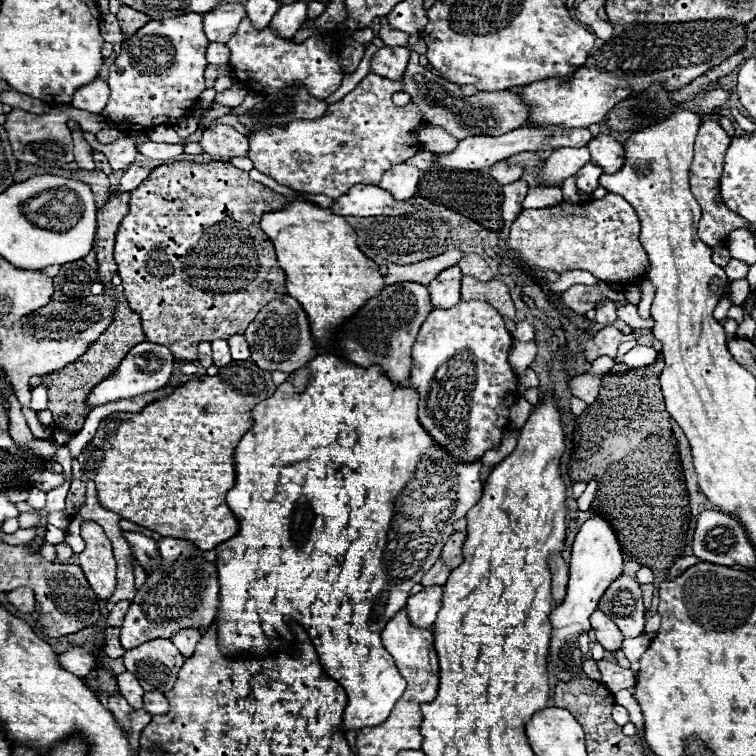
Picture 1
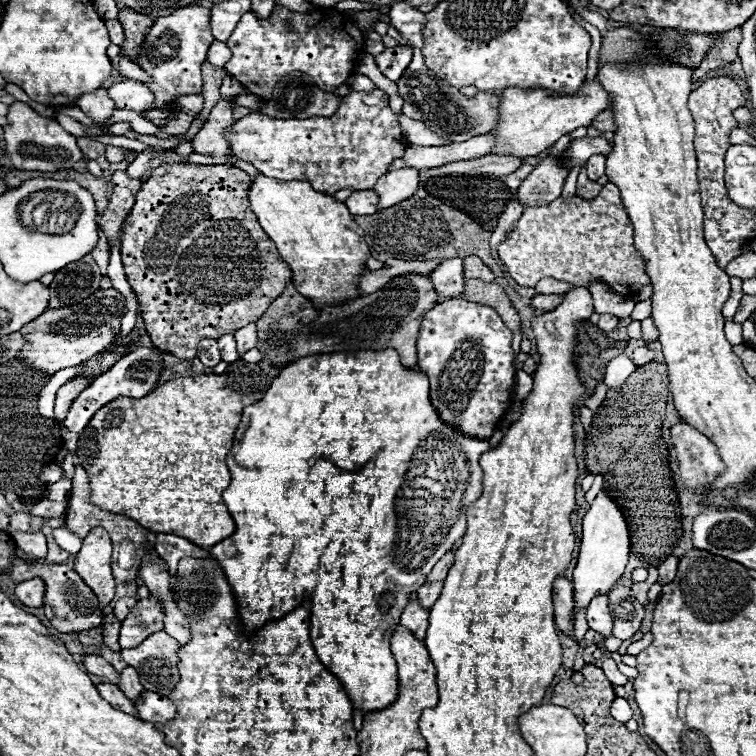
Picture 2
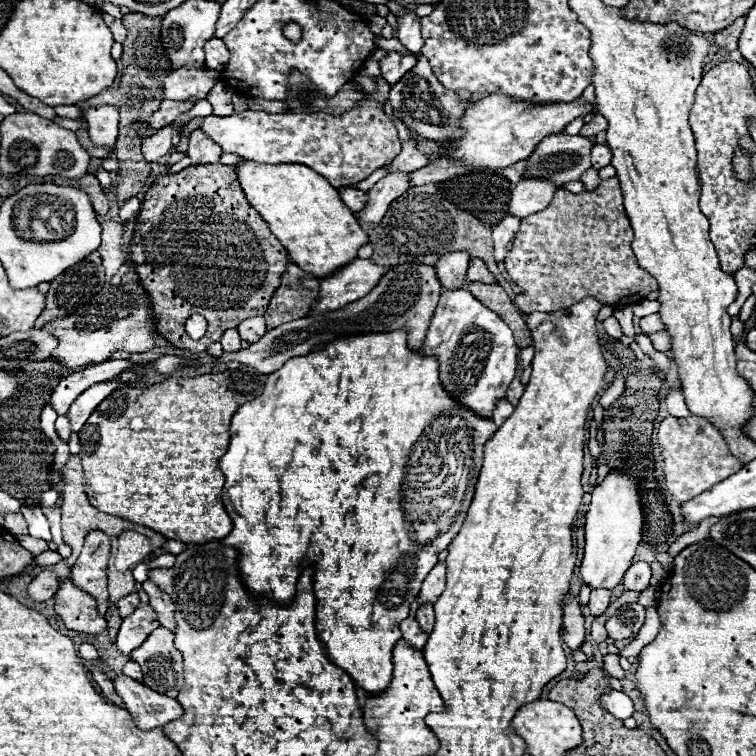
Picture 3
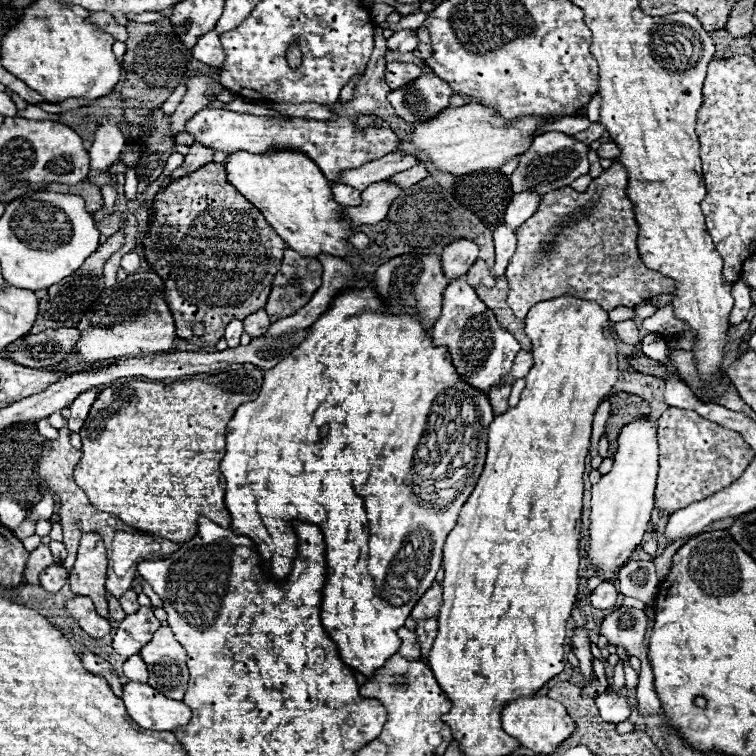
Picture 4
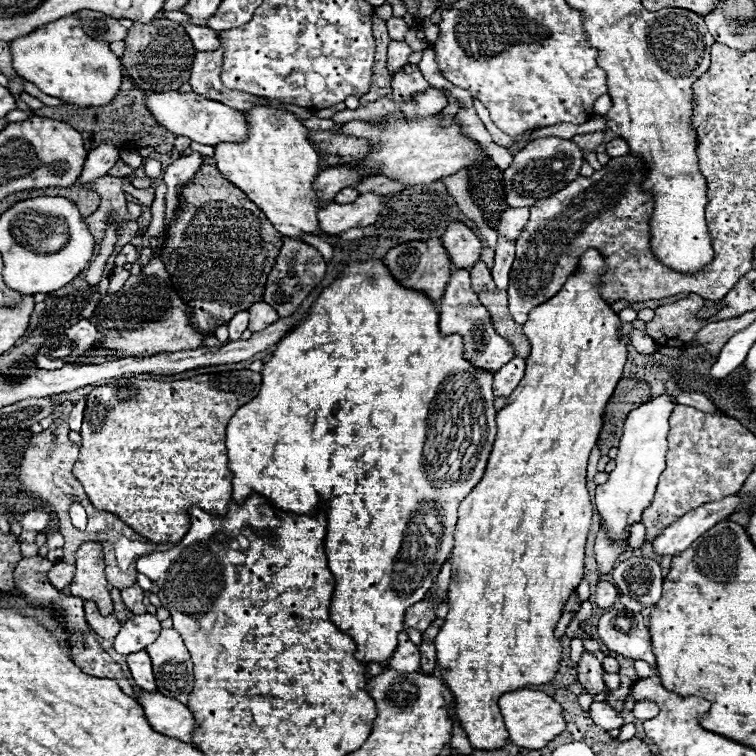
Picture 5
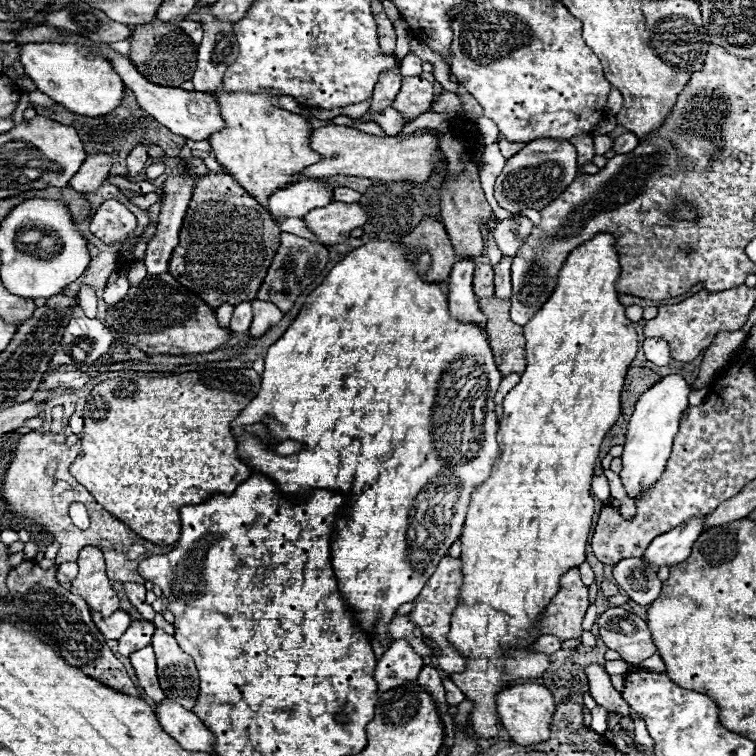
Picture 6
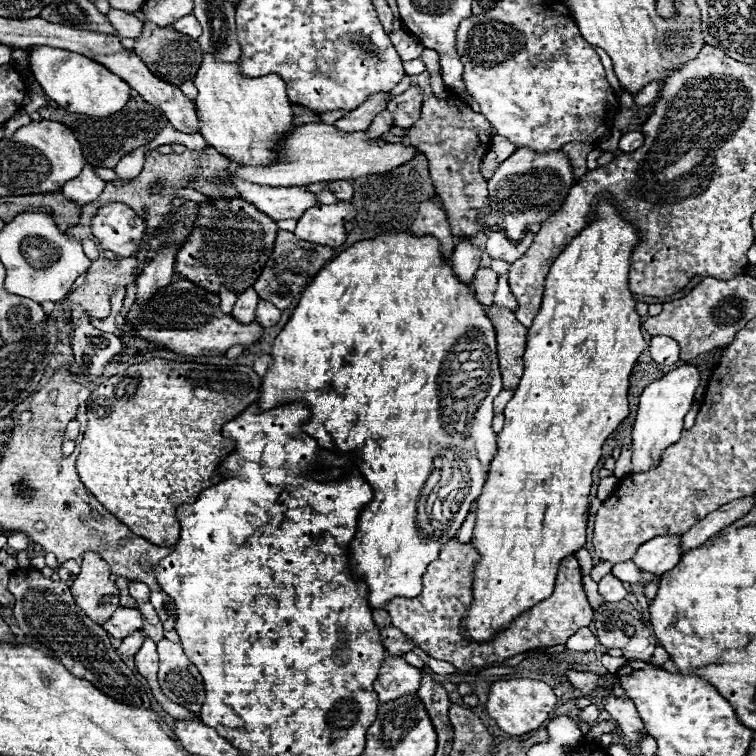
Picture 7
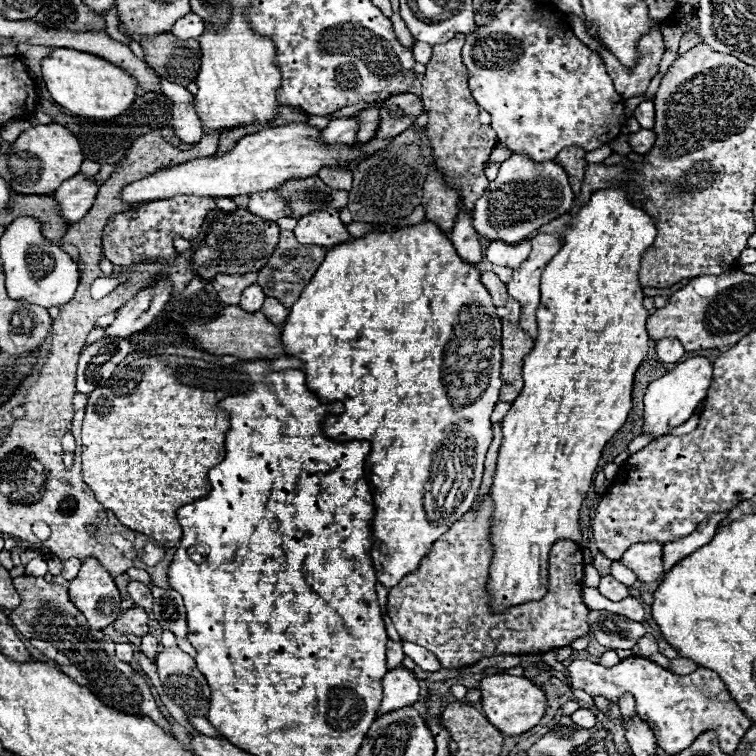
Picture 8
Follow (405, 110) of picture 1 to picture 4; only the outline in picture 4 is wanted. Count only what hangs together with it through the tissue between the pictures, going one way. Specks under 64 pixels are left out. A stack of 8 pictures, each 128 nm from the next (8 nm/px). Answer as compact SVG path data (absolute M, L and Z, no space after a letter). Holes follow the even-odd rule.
M202 108L186 122L186 132L194 136L194 140L212 150L222 150L232 154L236 150L248 150L252 154L260 154L272 148L294 148L308 154L318 168L324 172L328 180L336 180L340 170L352 170L362 166L362 162L370 162L372 158L382 158L396 150L396 134L388 126L372 126L368 130L356 130L354 118L336 116L332 120L310 120L310 118L290 118L276 120L270 116L252 116L238 114L224 108Z

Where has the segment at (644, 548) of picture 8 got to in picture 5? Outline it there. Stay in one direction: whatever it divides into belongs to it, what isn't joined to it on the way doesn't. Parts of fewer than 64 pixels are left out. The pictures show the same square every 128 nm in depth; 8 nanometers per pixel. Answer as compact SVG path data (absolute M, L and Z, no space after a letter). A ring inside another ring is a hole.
M738 496L722 498L720 502L712 502L708 506L700 506L700 510L692 510L684 514L684 518L676 520L668 530L664 530L654 542L652 552L658 556L678 556L684 552L700 534L712 528L716 522L728 518L734 510L744 508L746 502Z

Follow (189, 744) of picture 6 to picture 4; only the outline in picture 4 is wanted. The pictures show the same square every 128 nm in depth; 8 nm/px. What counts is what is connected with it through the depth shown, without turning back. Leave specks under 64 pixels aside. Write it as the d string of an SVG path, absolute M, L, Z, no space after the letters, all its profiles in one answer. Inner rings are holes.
M126 682L122 700L132 720L146 730L172 732L186 726L192 718L192 710L184 702L164 698L152 686L142 682Z

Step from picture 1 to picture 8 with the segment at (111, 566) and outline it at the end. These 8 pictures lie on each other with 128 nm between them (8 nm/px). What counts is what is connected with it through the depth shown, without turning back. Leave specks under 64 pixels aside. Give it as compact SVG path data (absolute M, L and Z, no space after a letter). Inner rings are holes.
M94 558L82 562L80 574L70 582L68 594L72 604L86 616L92 630L110 626L122 612L120 592L112 576Z

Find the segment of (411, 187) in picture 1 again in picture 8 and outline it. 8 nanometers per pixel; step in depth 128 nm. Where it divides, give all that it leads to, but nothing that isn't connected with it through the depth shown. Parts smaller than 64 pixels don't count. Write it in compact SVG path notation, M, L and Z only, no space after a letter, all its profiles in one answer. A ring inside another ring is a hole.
M320 210L320 214L308 214L300 218L294 234L300 244L314 244L324 248L332 248L350 238L338 216L338 210Z

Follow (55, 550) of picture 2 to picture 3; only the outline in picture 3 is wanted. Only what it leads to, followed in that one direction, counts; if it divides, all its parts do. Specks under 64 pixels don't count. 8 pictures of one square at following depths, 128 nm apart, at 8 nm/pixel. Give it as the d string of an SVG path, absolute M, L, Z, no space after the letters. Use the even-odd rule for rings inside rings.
M46 550L46 552L38 554L38 556L34 556L36 566L42 566L42 568L48 568L52 564L58 564L60 560L62 560L62 556L58 552L54 552L54 550Z

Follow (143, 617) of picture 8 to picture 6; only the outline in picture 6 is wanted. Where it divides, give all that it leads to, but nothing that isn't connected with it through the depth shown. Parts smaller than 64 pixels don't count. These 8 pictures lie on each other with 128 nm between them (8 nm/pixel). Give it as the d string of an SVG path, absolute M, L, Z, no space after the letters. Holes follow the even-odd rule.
M116 610L112 616L104 618L96 612L92 612L92 618L98 626L98 630L108 638L108 640L120 640L120 636L124 634L124 630L128 630L128 626L132 624L132 618L128 612L124 610Z

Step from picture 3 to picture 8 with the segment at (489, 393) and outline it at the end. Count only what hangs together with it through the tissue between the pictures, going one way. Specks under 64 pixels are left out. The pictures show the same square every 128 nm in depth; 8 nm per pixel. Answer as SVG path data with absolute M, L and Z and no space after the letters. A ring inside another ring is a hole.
M462 208L458 212L458 218L450 232L450 238L452 238L460 258L464 258L472 264L478 264L482 260L482 246L480 246L476 230L472 226L472 214L466 208Z

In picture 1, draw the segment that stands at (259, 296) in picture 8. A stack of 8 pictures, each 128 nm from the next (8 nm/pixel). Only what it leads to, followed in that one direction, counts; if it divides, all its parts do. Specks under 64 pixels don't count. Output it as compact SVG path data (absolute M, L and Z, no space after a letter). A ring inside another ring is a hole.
M214 340L212 342L212 358L214 358L214 364L218 368L230 364L230 348L228 348L228 342L226 340Z

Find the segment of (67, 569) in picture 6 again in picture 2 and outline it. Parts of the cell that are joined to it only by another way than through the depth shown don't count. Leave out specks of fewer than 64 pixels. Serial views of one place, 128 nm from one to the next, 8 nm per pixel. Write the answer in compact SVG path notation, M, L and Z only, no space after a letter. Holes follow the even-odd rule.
M32 578L16 586L16 596L26 606L32 606L32 608L38 608L44 604L44 592L46 592L46 584L42 578Z

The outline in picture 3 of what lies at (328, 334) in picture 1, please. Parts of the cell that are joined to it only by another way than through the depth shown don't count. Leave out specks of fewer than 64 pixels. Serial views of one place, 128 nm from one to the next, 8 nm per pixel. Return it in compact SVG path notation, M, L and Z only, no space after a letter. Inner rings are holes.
M240 158L240 162L236 164L236 174L238 174L238 182L240 182L250 206L262 214L262 218L270 226L272 234L276 234L276 238L288 250L290 260L296 262L300 268L316 274L316 278L326 278L336 268L354 260L358 248L368 242L368 234L360 228L352 210L348 210L344 206L344 202L340 202L338 190L332 188L312 168L308 168L304 164L302 166L300 164L258 164L258 162Z

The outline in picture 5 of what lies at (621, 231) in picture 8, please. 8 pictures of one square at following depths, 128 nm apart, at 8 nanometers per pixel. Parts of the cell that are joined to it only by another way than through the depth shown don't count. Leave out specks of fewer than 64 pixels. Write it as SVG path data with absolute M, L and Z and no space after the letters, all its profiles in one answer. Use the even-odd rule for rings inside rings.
M594 248L586 250L580 256L576 274L570 274L570 278L566 280L562 290L556 296L552 296L550 300L546 300L542 306L532 308L532 312L528 314L528 320L524 324L524 334L532 344L532 354L526 360L526 374L520 380L520 384L516 386L516 390L508 396L506 406L496 416L498 434L496 434L492 454L488 458L484 478L460 502L460 508L458 508L458 524L456 524L456 532L454 532L454 550L452 550L452 580L448 586L450 610L448 610L448 616L444 618L446 626L440 628L438 636L434 638L434 644L436 644L438 666L444 674L446 684L450 686L450 690L456 698L454 716L462 722L462 728L466 730L470 744L478 750L498 750L500 746L504 746L508 742L508 730L504 726L504 720L502 720L502 714L498 708L498 698L502 694L520 690L528 684L546 684L554 678L558 664L560 664L560 656L562 656L562 642L558 638L554 638L554 628L562 616L562 608L564 608L568 594L580 584L580 580L584 576L584 546L586 546L586 538L588 538L588 530L590 530L592 514L594 514L594 506L592 506L592 500L590 500L590 494L586 488L586 464L588 464L590 450L598 442L598 434L604 424L602 418L604 418L606 404L612 398L618 380L622 378L622 368L628 358L628 338L624 334L620 334L622 320L610 308L610 304L606 304L602 300L602 296L598 292L600 278L606 272L604 264L606 264L606 260L602 258L602 254L598 250L594 250Z

